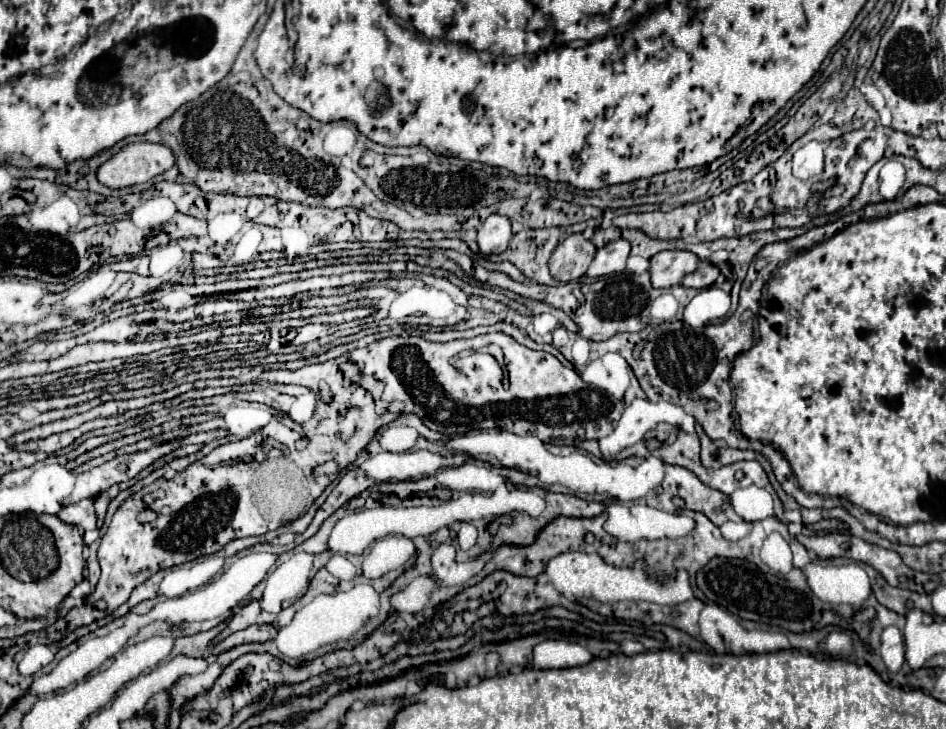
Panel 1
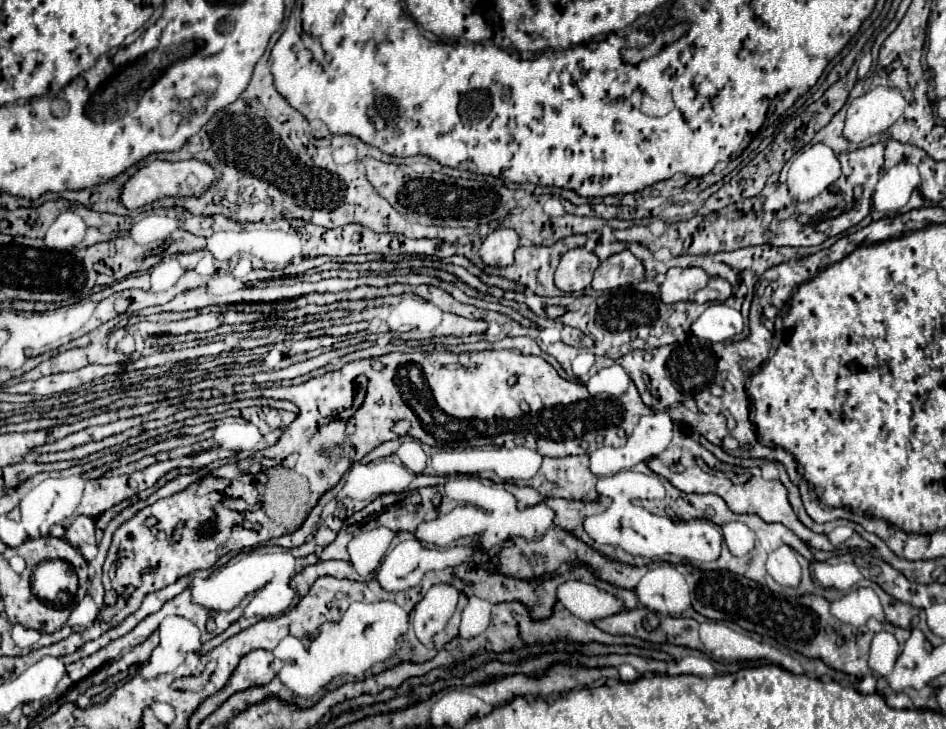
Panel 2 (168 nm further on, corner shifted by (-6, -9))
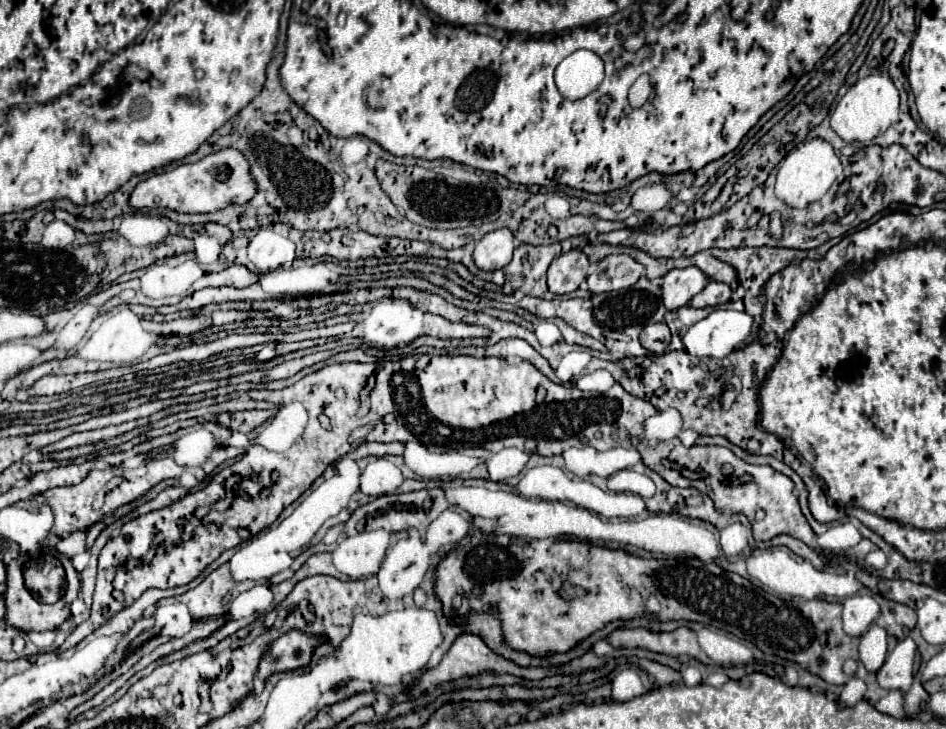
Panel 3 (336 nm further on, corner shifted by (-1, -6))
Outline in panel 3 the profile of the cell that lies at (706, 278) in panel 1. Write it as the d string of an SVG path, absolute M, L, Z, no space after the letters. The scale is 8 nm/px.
M709 280L709 284L693 296L691 306L693 308L707 308L707 306L717 306L717 304L725 304L731 298L731 288L723 282L717 280Z

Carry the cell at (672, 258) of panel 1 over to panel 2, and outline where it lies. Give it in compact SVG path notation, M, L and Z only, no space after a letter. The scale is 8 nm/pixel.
M686 267L686 269L670 269L666 273L664 283L660 285L662 301L664 303L678 303L678 301L692 301L694 293L708 285L708 273L700 267Z

